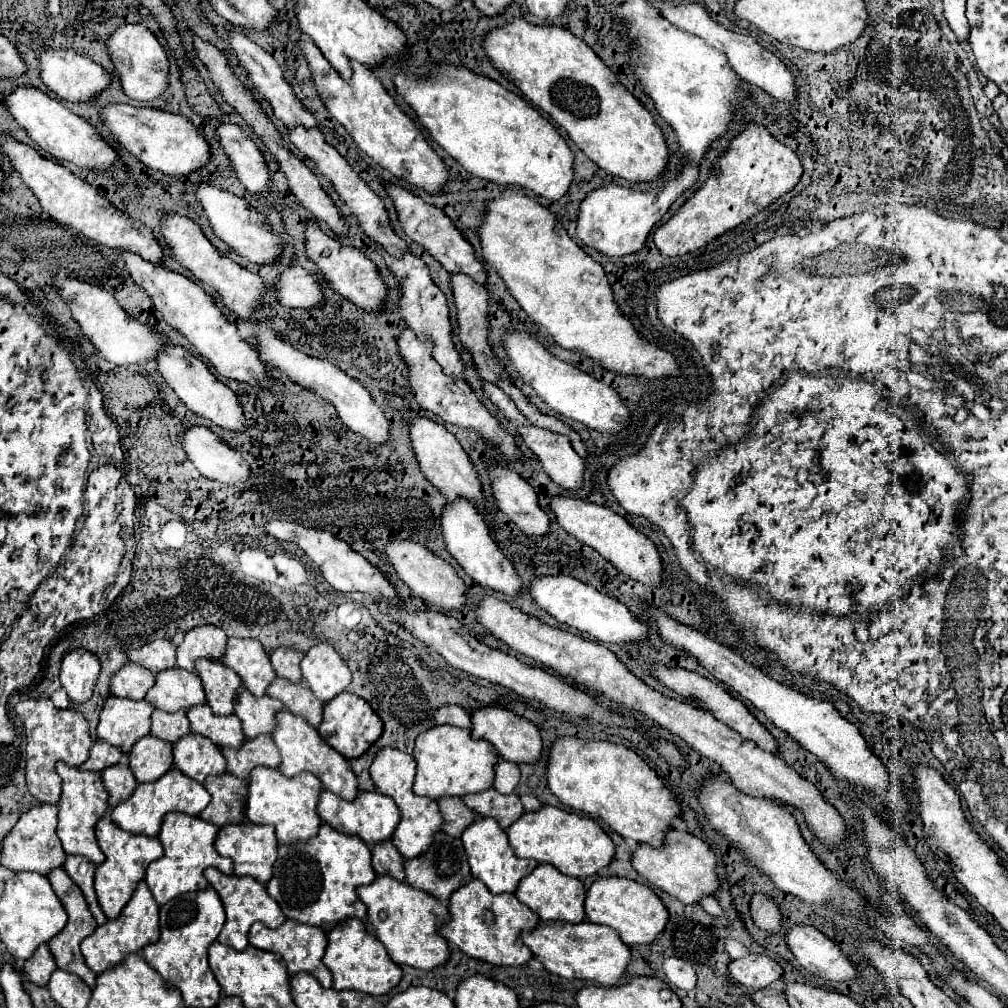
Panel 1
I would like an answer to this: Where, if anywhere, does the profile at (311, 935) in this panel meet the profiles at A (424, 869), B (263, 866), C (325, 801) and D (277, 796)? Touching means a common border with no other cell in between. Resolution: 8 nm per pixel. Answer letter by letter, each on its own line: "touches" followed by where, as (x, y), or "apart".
A: apart
B: apart
C: apart
D: apart

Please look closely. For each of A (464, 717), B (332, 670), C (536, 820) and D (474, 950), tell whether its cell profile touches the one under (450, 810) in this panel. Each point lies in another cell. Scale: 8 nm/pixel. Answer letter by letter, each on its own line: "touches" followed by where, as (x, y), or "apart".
A: apart
B: apart
C: apart
D: apart

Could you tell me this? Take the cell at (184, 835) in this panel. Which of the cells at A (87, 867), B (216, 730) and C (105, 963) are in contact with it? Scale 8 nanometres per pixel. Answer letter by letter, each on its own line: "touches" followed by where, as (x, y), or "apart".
A: apart
B: apart
C: touches (151, 892)

